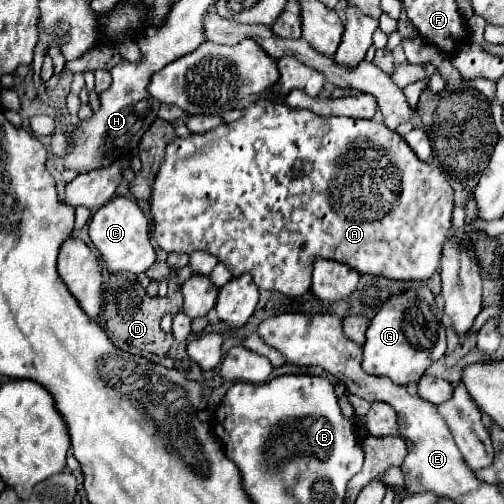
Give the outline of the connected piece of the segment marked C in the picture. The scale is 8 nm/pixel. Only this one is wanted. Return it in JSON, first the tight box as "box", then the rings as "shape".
{"box":[89,197,155,275],"shape":[[[115,197],[107,205],[97,209],[89,223],[89,237],[111,273],[125,271],[139,275],[145,273],[155,261],[155,249],[149,237],[149,221],[141,207],[129,197]]]}

